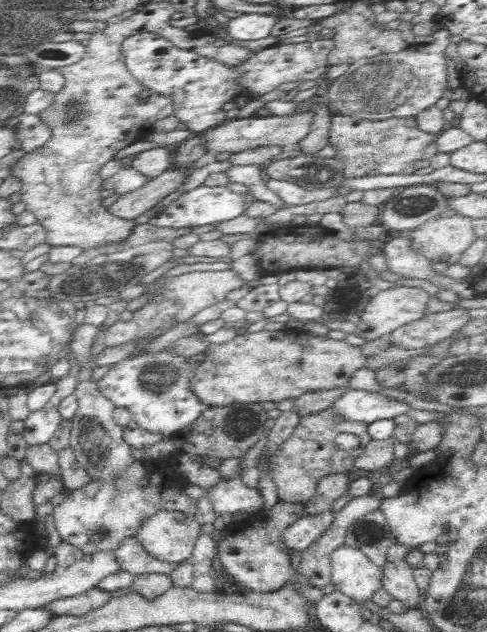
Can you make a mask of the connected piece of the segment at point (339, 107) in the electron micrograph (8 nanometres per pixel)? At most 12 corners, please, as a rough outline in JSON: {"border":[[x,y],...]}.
{"border":[[434,41],[355,61],[328,89],[361,120],[434,109],[447,79]]}

